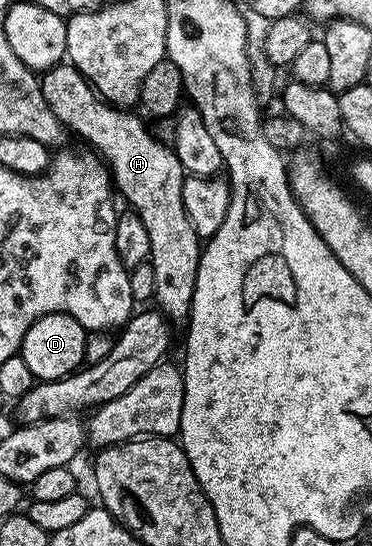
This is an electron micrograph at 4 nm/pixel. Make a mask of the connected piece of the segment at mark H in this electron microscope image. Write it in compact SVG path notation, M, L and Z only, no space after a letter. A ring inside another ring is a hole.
M63 62L41 73L42 93L52 106L56 118L67 129L72 128L87 140L89 147L110 169L113 187L117 195L131 204L133 215L144 222L148 230L152 274L156 274L153 303L171 325L185 325L190 318L190 303L194 297L198 260L203 245L200 237L188 222L184 210L182 187L186 176L180 158L169 143L157 140L150 128L134 113L122 106L103 100L86 77L74 65ZM119 192L119 193L118 193Z

